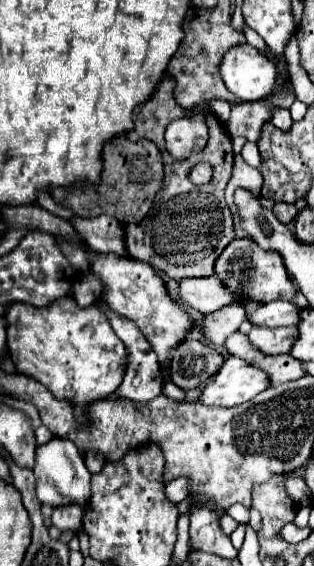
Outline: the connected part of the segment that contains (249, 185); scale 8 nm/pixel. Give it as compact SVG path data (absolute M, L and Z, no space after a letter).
M240 154L234 156L233 165L233 177L229 179L227 183L227 189L225 189L225 199L227 199L227 205L229 209L233 211L233 217L235 217L235 235L237 237L249 237L247 231L241 229L241 217L239 217L239 211L235 207L235 191L237 189L245 189L249 193L253 193L253 197L259 197L261 193L261 183L263 183L263 177L259 173L259 169L255 167L249 167L243 157Z

